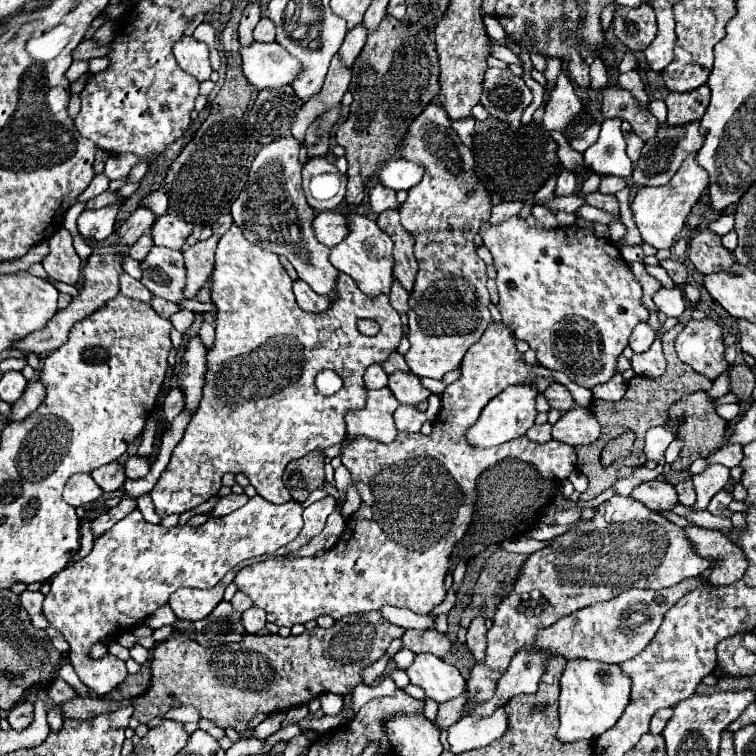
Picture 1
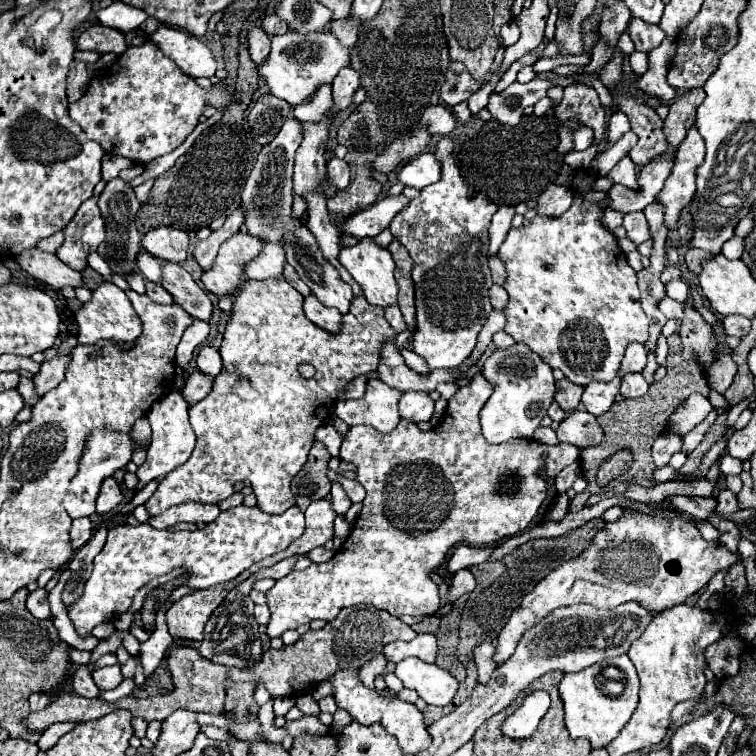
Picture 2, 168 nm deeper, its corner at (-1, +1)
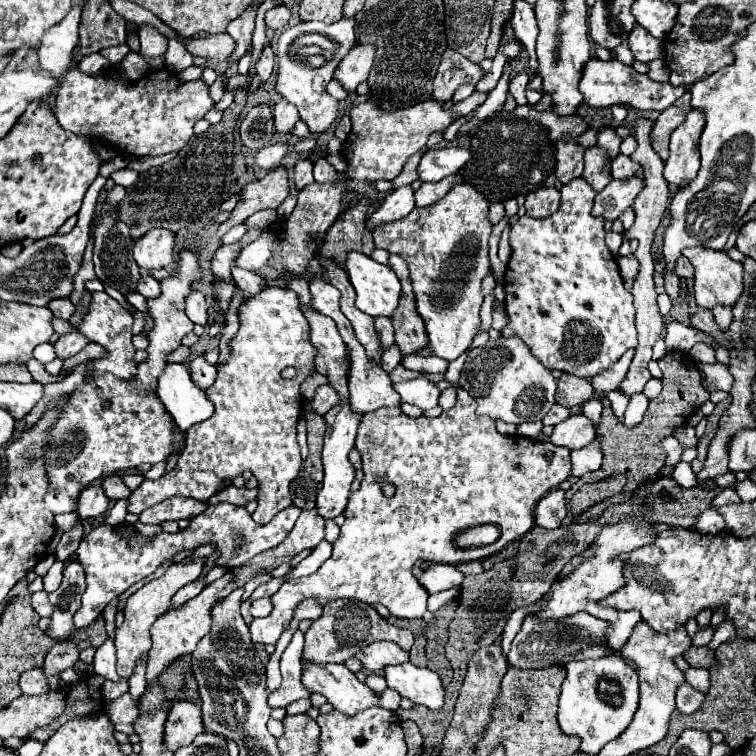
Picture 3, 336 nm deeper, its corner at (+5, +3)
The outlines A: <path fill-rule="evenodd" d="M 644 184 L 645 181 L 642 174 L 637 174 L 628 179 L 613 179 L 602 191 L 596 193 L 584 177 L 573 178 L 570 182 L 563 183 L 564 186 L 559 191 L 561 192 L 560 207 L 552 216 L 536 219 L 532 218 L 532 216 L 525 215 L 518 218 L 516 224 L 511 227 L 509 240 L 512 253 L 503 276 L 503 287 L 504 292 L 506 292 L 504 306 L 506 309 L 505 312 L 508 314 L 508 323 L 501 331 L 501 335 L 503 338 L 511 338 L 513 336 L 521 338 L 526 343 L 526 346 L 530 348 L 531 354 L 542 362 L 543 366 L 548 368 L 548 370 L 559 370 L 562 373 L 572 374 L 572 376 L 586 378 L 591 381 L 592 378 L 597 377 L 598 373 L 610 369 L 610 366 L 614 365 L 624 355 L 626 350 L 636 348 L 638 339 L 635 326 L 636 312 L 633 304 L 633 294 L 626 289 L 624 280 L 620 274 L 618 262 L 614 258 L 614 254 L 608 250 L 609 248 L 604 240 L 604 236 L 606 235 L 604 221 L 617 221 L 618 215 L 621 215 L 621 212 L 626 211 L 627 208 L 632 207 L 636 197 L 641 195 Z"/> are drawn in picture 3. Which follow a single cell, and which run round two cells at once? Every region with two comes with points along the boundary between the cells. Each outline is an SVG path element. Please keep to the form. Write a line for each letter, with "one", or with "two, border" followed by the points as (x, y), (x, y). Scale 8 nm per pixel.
A: two, border (596, 193), (591, 211), (594, 215), (601, 215), (605, 219)

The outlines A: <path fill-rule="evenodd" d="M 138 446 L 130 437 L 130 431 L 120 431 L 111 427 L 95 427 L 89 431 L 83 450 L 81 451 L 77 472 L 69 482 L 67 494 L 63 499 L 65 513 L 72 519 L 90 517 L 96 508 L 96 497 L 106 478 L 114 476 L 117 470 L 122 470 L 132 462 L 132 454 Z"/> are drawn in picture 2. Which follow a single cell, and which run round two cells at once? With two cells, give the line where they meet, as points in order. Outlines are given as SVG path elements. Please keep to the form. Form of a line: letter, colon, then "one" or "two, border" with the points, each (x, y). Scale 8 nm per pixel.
A: one

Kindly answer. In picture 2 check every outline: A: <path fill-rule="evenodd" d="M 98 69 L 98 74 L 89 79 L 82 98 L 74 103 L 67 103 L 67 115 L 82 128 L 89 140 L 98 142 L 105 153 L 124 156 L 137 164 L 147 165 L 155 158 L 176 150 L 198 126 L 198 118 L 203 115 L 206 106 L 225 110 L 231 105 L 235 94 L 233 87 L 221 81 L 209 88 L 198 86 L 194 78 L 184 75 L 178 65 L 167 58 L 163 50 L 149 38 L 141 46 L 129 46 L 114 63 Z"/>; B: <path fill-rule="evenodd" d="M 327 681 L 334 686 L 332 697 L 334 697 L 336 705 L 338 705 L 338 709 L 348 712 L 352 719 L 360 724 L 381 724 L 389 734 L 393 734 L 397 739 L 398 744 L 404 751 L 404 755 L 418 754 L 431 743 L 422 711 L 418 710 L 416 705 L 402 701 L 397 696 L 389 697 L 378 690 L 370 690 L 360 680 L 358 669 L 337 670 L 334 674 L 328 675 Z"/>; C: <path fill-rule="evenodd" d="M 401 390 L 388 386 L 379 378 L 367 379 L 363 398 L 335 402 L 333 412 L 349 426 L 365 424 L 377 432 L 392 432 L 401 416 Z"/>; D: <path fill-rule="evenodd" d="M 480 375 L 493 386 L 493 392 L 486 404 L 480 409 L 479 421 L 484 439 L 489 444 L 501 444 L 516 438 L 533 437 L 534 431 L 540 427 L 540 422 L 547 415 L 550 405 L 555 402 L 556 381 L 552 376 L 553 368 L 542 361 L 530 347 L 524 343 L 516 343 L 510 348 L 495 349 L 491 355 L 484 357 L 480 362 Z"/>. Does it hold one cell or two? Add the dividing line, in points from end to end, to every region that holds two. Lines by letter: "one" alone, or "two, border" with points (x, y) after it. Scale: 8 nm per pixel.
A: one
B: one
C: one
D: one

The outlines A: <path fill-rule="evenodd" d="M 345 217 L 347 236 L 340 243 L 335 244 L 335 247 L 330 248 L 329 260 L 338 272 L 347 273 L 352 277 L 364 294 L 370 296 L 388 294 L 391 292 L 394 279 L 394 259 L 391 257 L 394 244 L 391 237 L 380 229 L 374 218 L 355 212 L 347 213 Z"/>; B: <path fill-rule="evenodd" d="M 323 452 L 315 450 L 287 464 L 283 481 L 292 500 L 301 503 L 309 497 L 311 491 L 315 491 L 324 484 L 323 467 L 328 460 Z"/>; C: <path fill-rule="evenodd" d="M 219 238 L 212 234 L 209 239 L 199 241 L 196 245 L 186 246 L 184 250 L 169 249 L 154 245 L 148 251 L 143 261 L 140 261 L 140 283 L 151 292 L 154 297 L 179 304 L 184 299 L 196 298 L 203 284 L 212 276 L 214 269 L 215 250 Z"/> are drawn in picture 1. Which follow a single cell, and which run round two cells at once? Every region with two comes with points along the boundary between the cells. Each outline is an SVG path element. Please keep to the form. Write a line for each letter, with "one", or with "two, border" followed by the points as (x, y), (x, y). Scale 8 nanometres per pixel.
A: one
B: one
C: two, border (182, 250), (185, 265), (185, 286), (182, 289), (182, 293), (186, 297)

